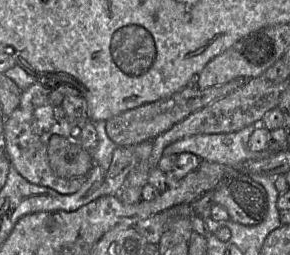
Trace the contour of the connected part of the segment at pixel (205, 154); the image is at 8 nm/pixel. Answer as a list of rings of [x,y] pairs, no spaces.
[[[250,125],[238,132],[195,134],[179,139],[163,150],[164,155],[189,152],[197,155],[202,161],[215,162],[243,168],[243,163],[248,160],[268,157],[270,150],[252,151],[248,142],[256,125]]]

